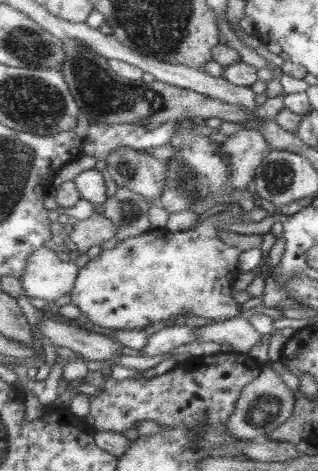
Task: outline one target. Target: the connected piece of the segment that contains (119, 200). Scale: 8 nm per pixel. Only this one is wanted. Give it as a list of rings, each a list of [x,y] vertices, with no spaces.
[[[120,187],[116,194],[105,202],[104,215],[116,223],[115,238],[118,241],[149,231],[150,202],[146,201],[147,199],[143,195]]]

